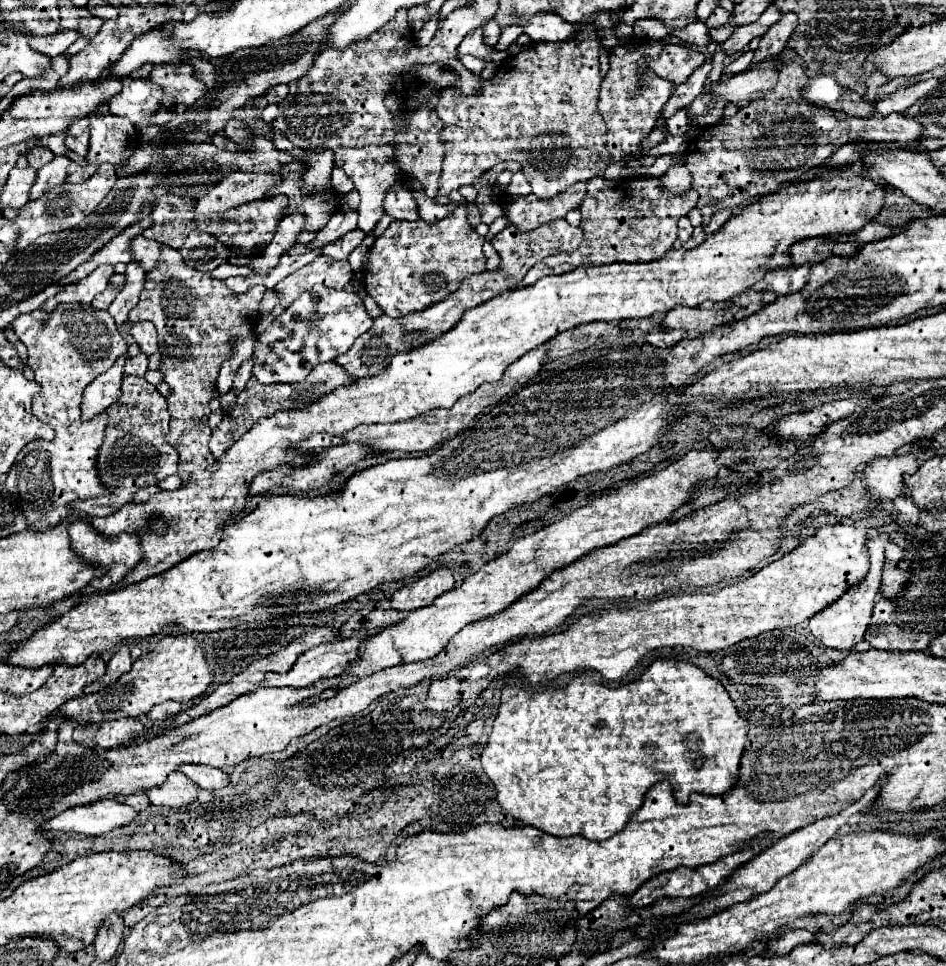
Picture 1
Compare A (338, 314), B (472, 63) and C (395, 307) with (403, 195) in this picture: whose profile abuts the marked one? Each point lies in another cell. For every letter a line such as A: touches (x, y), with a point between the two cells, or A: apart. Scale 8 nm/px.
A: apart
B: apart
C: touches (406, 219)

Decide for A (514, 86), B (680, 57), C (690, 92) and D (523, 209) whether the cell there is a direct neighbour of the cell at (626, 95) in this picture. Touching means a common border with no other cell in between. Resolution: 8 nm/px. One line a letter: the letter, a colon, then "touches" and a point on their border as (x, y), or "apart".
A: touches (604, 120)
B: touches (659, 75)
C: touches (666, 102)
D: apart

